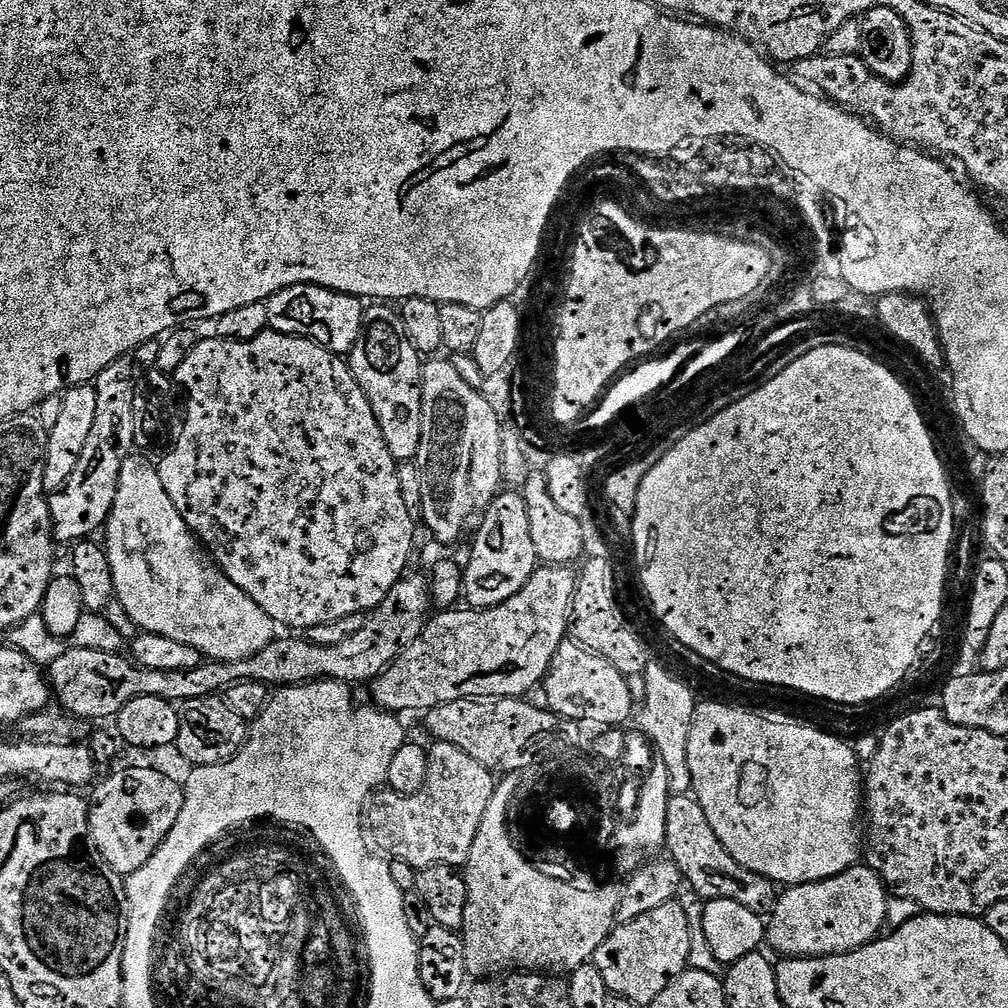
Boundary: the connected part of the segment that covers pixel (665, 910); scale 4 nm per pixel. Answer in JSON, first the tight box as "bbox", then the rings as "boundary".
{"bbox":[594,902,694,1006],"boundary":[[[673,902],[642,913],[616,926],[598,946],[594,963],[601,971],[609,993],[621,996],[632,1004],[650,1006],[689,967],[686,950],[694,950],[692,924],[688,912]]]}

